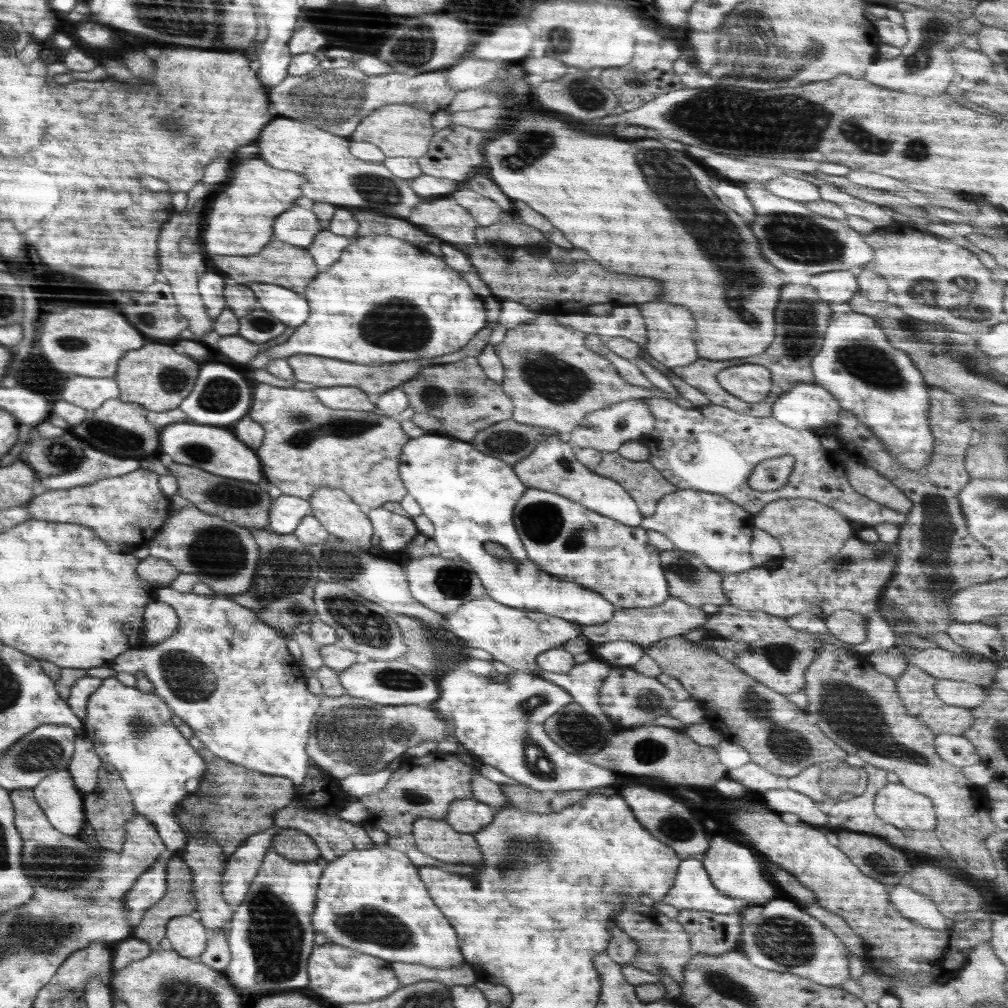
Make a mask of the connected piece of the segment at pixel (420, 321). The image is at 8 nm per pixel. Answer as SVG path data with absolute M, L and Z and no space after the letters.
M363 236L342 250L340 258L318 273L306 287L305 297L310 316L280 346L263 350L248 363L250 368L264 369L270 361L288 359L293 355L336 358L360 364L396 363L434 358L464 348L474 336L486 328L484 302L470 290L456 270L448 268L438 256L424 248L410 246L392 236Z

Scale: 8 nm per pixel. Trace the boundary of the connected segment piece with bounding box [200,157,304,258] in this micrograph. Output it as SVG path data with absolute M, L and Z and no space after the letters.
M250 158L240 162L232 169L232 182L228 188L216 198L214 208L210 212L206 230L200 236L202 250L206 250L207 258L213 256L250 256L258 254L270 240L272 240L274 218L281 212L288 210L294 204L300 192L300 184L304 180L300 174L288 170L270 168L262 158Z

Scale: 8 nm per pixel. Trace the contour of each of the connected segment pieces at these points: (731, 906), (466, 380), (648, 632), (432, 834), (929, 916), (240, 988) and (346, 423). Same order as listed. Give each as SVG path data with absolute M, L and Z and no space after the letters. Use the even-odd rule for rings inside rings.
M701 857L681 860L674 884L662 899L678 910L731 914L735 909L734 897L725 895L712 884Z
M467 357L456 363L423 368L414 379L400 386L410 400L410 408L416 412L429 413L443 424L450 437L472 440L476 432L513 415L512 399L502 391L500 383L490 381L475 357ZM430 408L430 410L428 410Z
M672 596L666 602L652 608L617 608L610 620L600 624L581 624L581 634L592 644L628 641L649 648L659 640L681 635L704 624L706 614L700 607L690 606Z
M416 820L411 834L420 852L443 863L475 866L482 861L474 834L456 832L445 820Z
M906 882L889 886L888 891L893 907L901 912L904 918L924 924L924 928L932 928L932 930L946 930L952 926L952 922L938 912L936 904L932 904L933 900L930 900L929 896L912 890Z
M273 847L269 848L269 850L265 852L264 859L262 859L262 865L260 865L260 869L258 869L256 877L254 877L251 882L251 887L246 893L245 899L242 901L242 904L235 907L233 917L228 924L228 945L229 951L231 952L231 959L229 965L224 970L224 974L226 974L236 992L240 994L245 1005L248 1006L244 998L250 998L250 996L266 996L266 994L276 994L276 992L286 992L286 990L298 990L298 988L306 988L309 986L309 976L307 973L308 959L310 958L312 949L315 946L315 932L314 928L312 928L311 914L315 907L317 888L322 874L323 869L320 868L316 861L295 862L292 864L290 860L284 859L283 856L280 856Z
M258 384L252 387L253 400L247 414L261 424L265 435L255 453L267 481L277 486L282 495L309 499L316 489L330 487L346 494L364 509L382 507L385 502L400 502L406 496L406 487L401 481L398 466L402 446L410 440L401 425L389 415L380 416L374 411L348 411L326 408L311 390L296 390L290 386L274 387Z

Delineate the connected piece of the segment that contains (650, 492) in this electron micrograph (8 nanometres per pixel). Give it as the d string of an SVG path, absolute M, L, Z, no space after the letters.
M601 452L602 461L592 470L615 480L636 501L640 514L650 516L663 496L677 491L648 461L630 461L618 452Z

